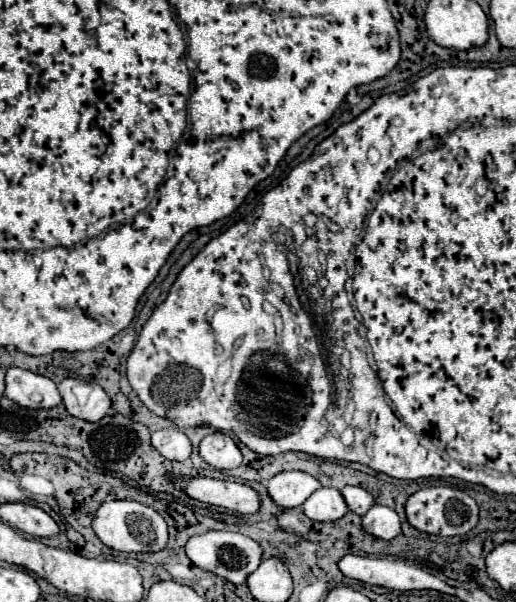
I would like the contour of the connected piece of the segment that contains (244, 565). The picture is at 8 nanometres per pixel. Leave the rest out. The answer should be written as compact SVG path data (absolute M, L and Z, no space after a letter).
M206 531L202 535L190 537L186 543L186 555L196 567L210 571L214 575L220 575L234 585L246 583L248 575L256 571L256 567L262 561L262 549L254 539L242 533L230 533L230 531Z

